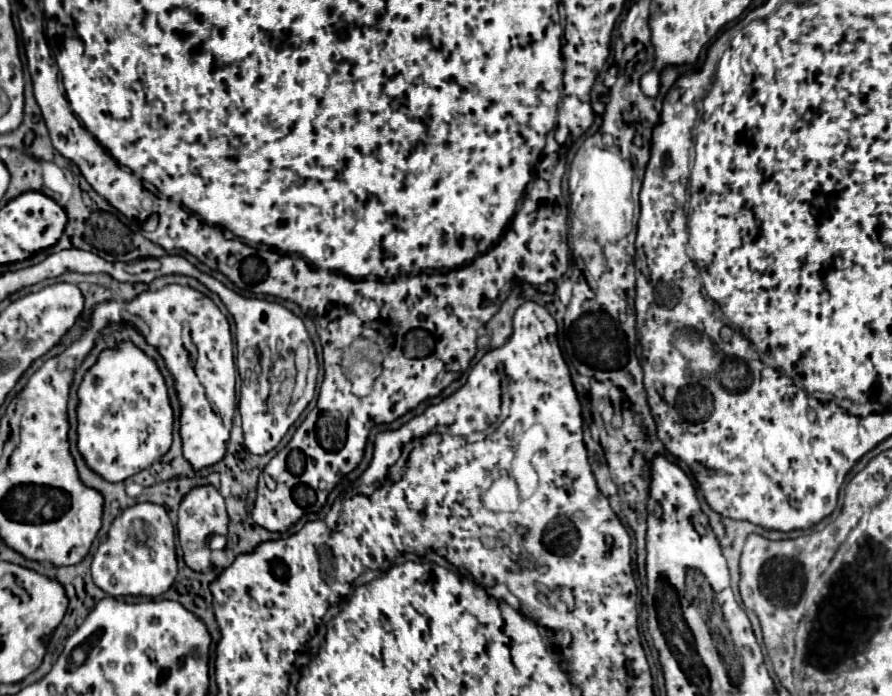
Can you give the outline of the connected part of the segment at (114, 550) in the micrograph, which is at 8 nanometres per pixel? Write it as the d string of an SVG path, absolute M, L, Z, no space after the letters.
M149 502L125 508L113 520L107 540L99 544L93 556L91 574L93 582L111 596L159 596L169 590L177 576L177 556L175 528L167 510Z

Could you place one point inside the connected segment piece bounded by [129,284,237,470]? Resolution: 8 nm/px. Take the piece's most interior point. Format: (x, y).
(205, 387)

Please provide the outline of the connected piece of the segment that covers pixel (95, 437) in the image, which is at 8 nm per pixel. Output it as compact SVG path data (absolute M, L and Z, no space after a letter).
M123 342L117 350L105 350L99 356L99 362L85 374L85 380L79 386L77 418L79 418L77 426L79 452L83 454L87 466L109 482L123 482L129 476L149 468L171 446L173 410L169 404L165 380L157 364L131 342Z

